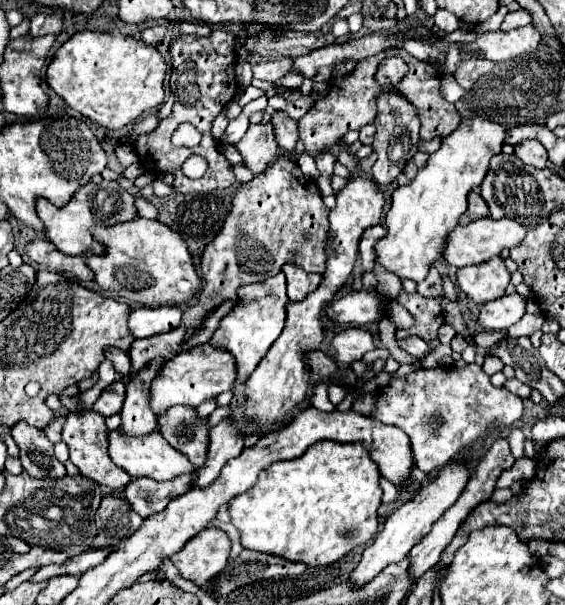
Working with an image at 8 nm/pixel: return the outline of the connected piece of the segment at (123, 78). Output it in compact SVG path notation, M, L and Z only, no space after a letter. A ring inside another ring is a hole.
M86 30L86 32L76 32L70 40L66 40L58 48L54 60L50 62L50 66L46 70L46 82L58 96L64 98L64 102L70 108L84 114L86 118L90 118L92 122L96 122L100 126L118 130L118 128L134 122L138 116L142 116L142 112L152 110L164 102L162 80L164 80L166 70L166 62L154 46L148 46L142 40L122 36L122 34L88 32Z

